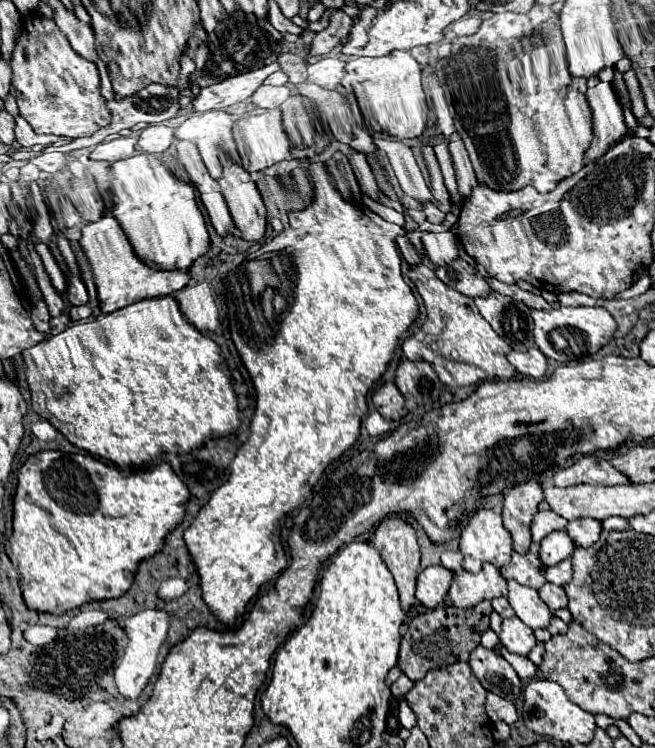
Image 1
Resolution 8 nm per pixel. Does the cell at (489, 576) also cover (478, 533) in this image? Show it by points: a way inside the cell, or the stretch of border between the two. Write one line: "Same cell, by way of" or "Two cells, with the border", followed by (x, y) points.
Two cells, with the border (464, 570), (471, 572), (481, 571), (482, 567), (487, 562), (493, 563), (496, 567), (500, 568)

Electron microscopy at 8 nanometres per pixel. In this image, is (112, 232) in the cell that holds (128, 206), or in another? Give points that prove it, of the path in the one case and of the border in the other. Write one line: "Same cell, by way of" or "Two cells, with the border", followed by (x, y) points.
Two cells, with the border (110, 210), (120, 222), (136, 255), (148, 267), (162, 271), (182, 271)

